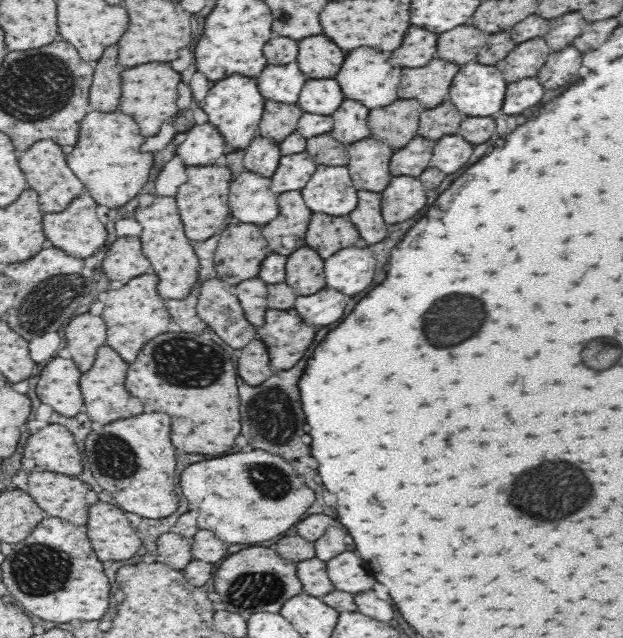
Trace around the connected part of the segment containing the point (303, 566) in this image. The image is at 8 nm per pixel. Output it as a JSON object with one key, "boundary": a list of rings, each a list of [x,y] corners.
{"boundary":[[[318,557],[309,558],[295,564],[296,576],[302,583],[306,595],[321,597],[334,590],[334,585],[329,579],[326,563]]]}

